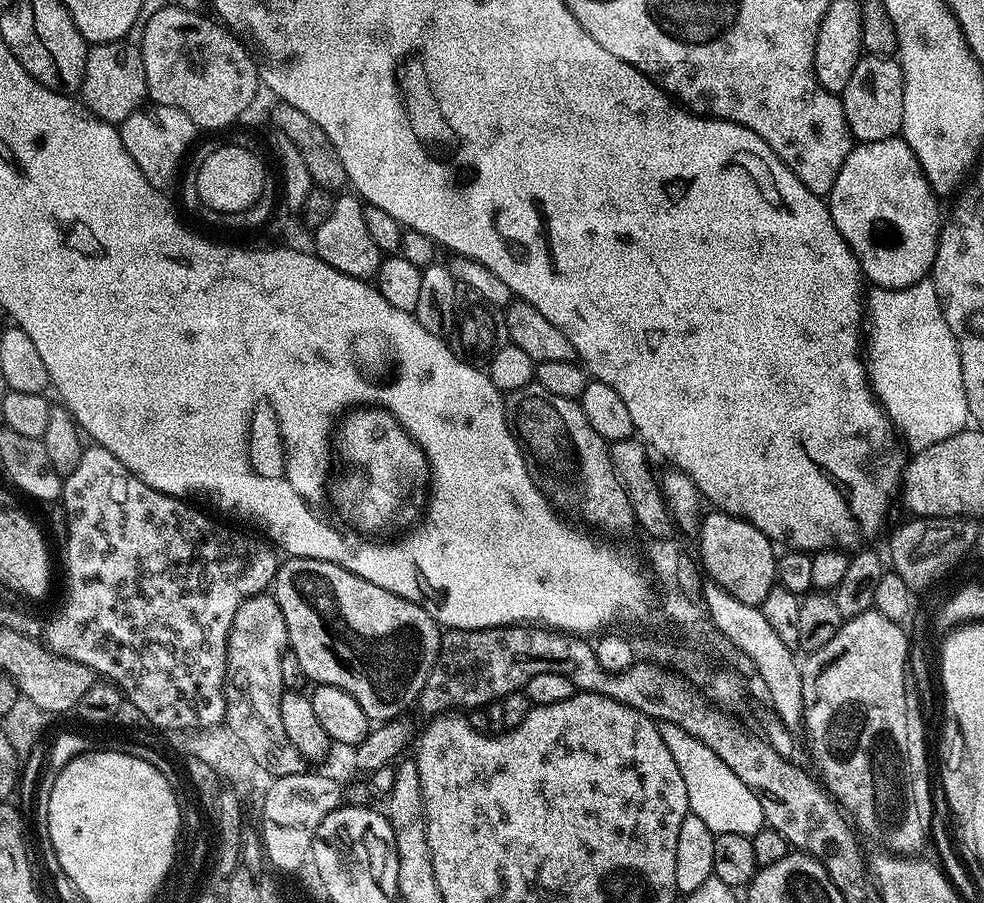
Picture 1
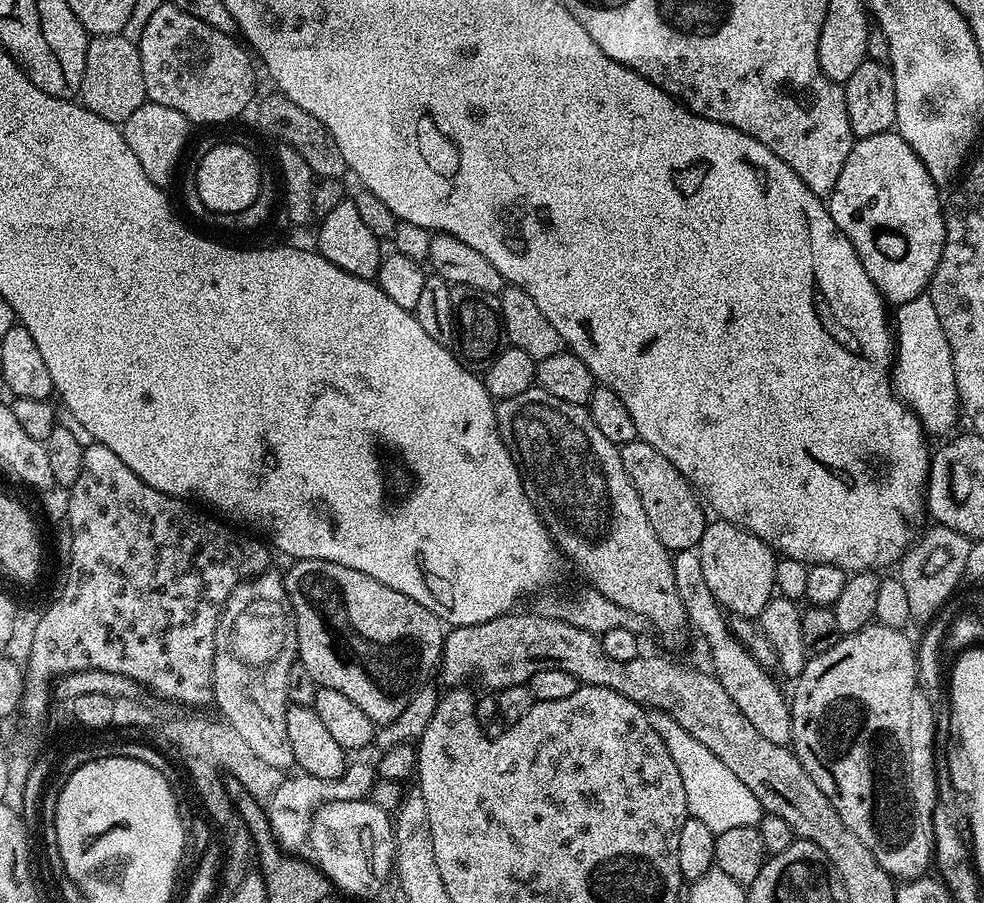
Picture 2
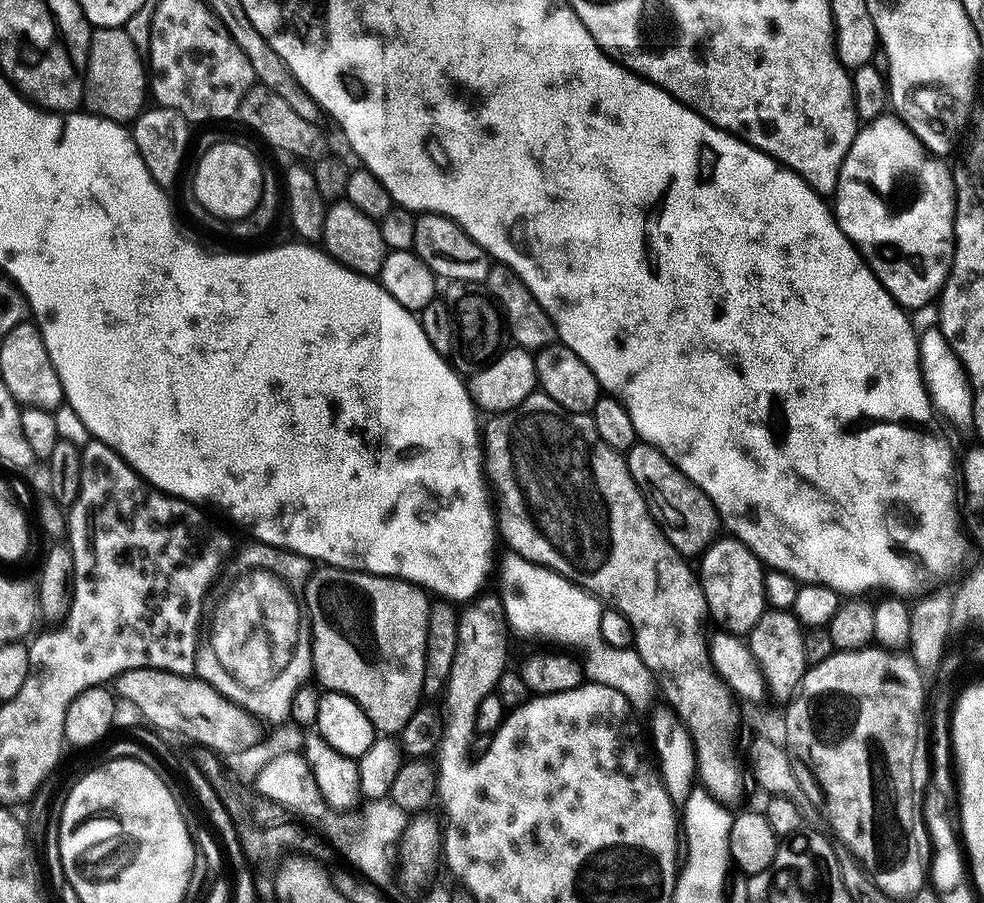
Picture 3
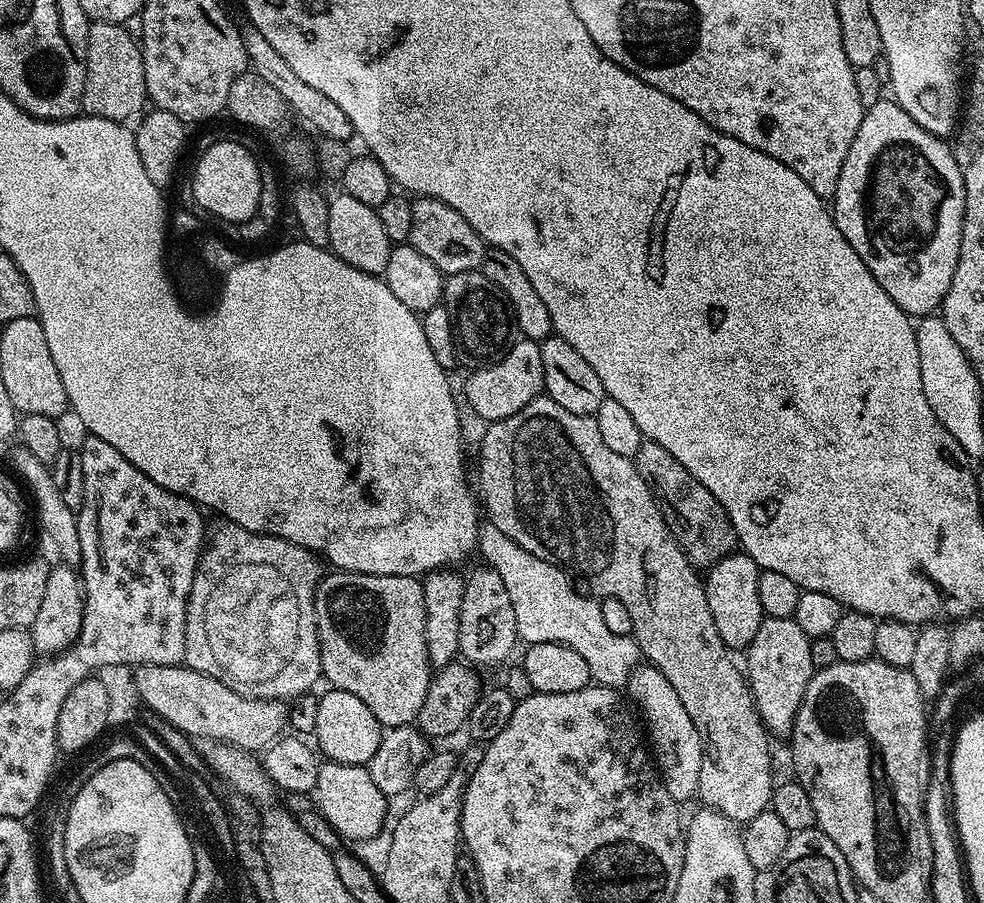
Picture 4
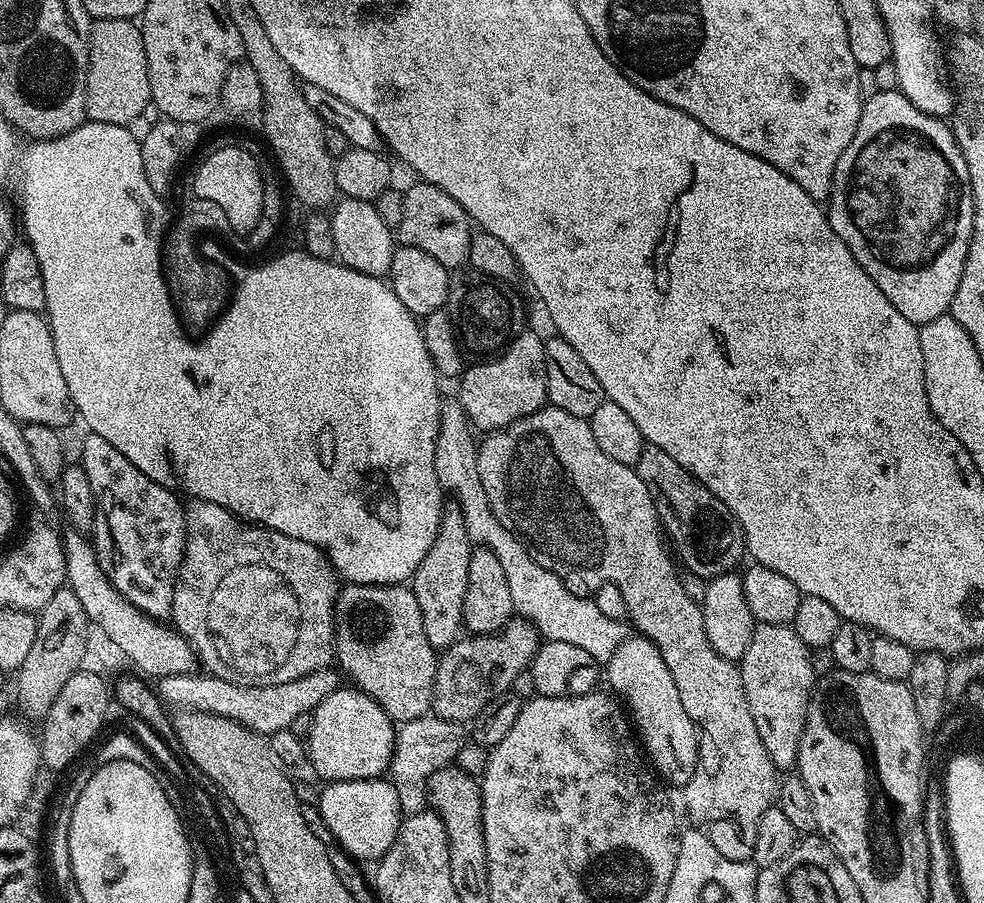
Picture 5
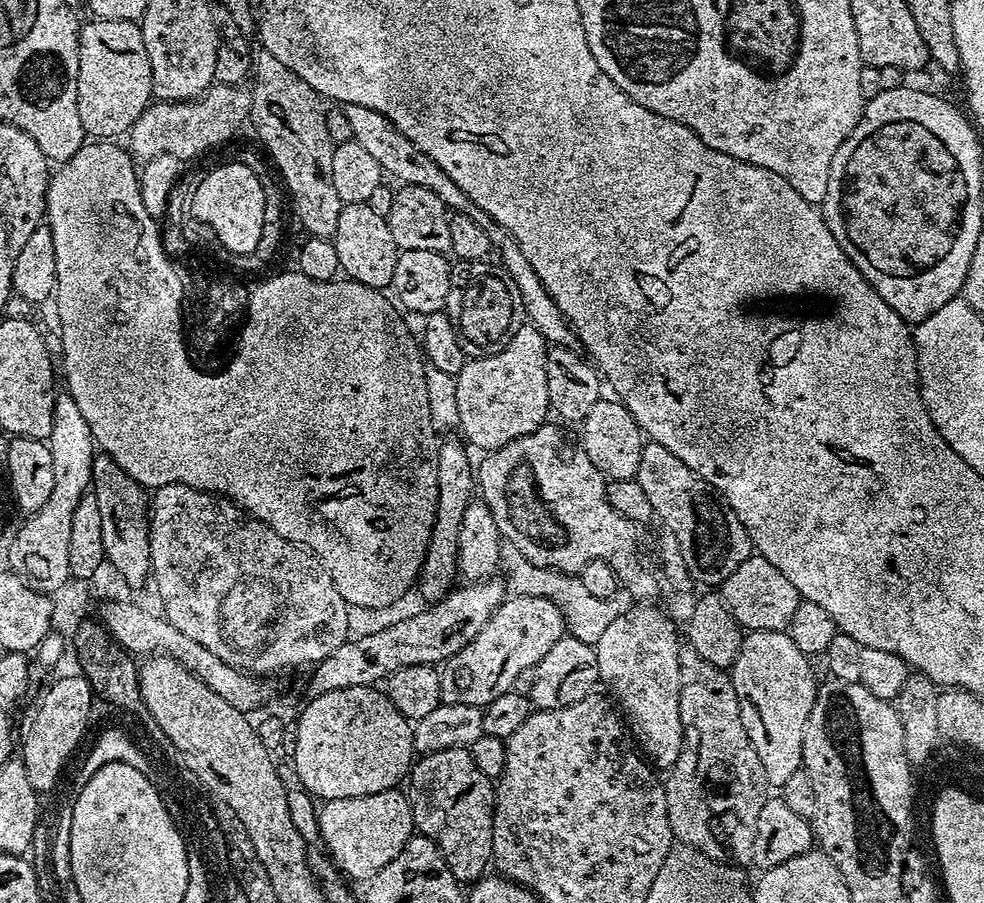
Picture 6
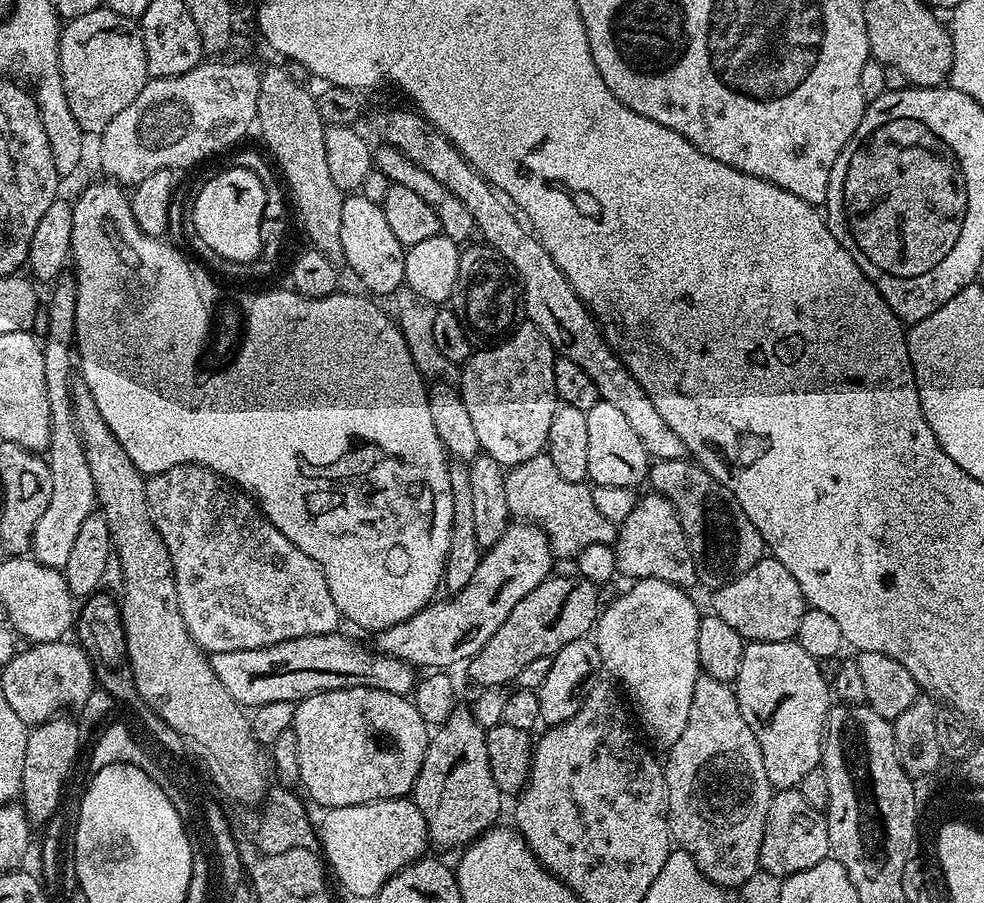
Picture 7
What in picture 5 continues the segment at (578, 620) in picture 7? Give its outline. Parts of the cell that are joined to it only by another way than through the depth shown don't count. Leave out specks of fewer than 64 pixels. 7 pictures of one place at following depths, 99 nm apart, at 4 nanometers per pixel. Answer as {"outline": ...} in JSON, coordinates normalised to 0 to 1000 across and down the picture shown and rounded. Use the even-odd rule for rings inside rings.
{"outline":[[[530,684],[518,687],[511,699],[499,704],[464,708],[444,730],[438,787],[453,798],[481,798],[496,779],[519,763],[526,746],[540,736],[548,714],[548,700]]]}

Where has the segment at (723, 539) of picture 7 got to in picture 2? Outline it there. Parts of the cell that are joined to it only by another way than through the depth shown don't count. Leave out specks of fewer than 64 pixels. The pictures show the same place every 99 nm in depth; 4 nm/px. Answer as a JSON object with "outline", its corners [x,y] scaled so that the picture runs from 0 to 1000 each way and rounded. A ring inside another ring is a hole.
{"outline":[[[647,485],[629,493],[629,498],[632,516],[636,516],[636,525],[640,534],[644,534],[648,551],[652,551],[652,565],[657,565],[661,583],[665,583],[665,591],[669,591],[671,599],[684,612],[706,608],[717,584],[717,563],[708,542],[687,519],[685,512],[681,512],[681,507],[674,505],[663,492]]]}

